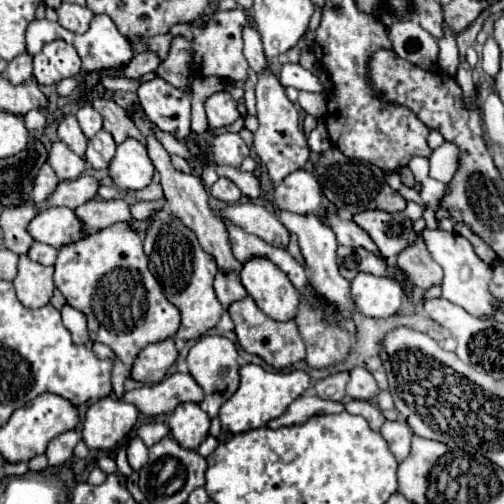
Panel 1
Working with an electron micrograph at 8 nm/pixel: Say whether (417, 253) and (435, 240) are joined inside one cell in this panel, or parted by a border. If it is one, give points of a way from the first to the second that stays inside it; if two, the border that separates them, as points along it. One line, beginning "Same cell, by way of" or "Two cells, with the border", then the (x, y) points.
Two cells, with the border (426, 227), (422, 234), (423, 241), (425, 241), (431, 257), (441, 265), (444, 271), (444, 279), (441, 286)

